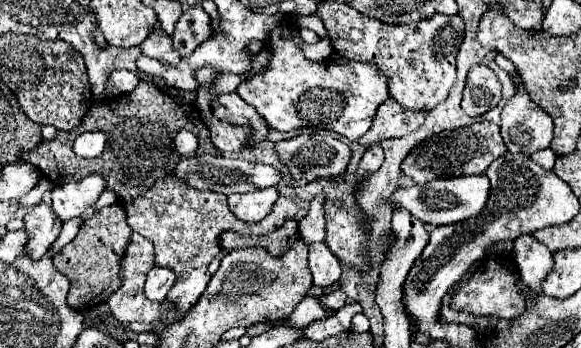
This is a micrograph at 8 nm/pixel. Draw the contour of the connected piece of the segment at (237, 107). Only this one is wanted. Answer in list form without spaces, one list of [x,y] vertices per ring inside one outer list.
[[[221,93],[221,95],[217,95],[211,101],[211,109],[213,109],[215,117],[219,117],[223,121],[253,127],[251,145],[257,145],[269,133],[267,123],[263,123],[263,119],[257,115],[257,111],[251,105],[247,105],[237,93]]]

